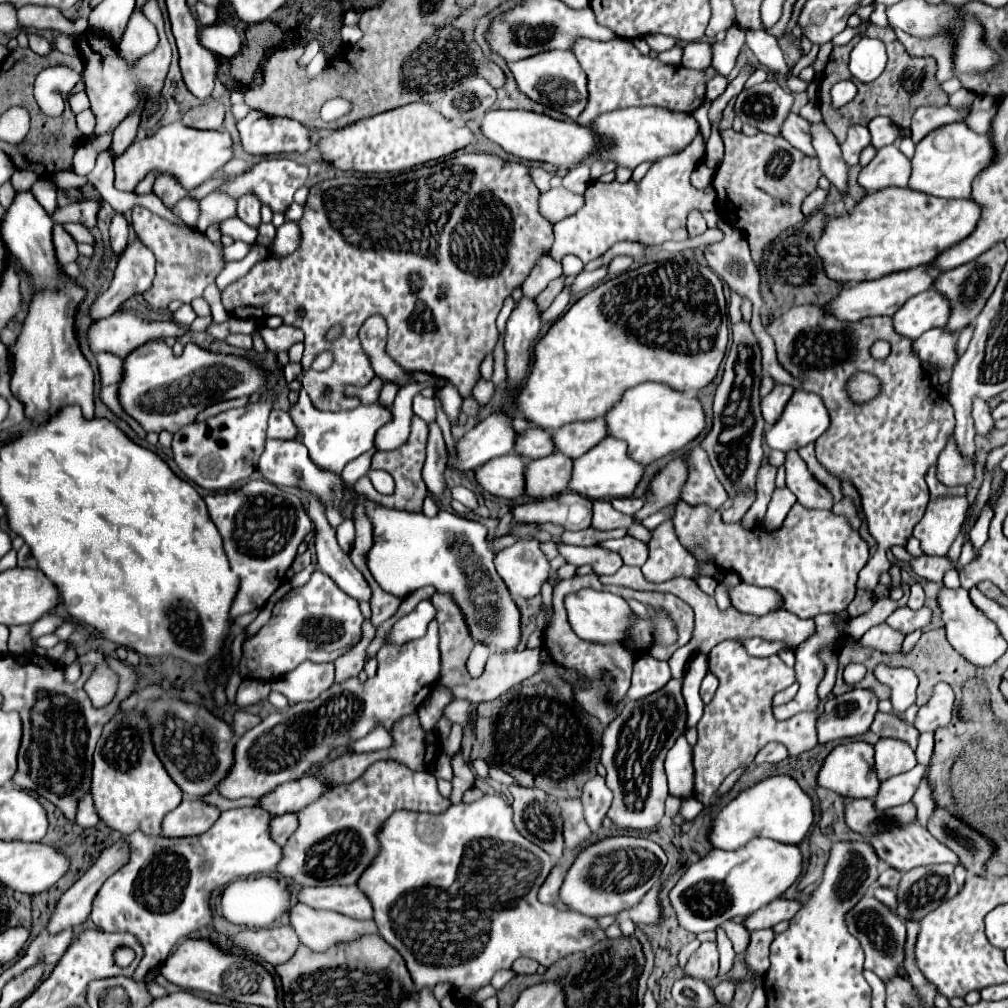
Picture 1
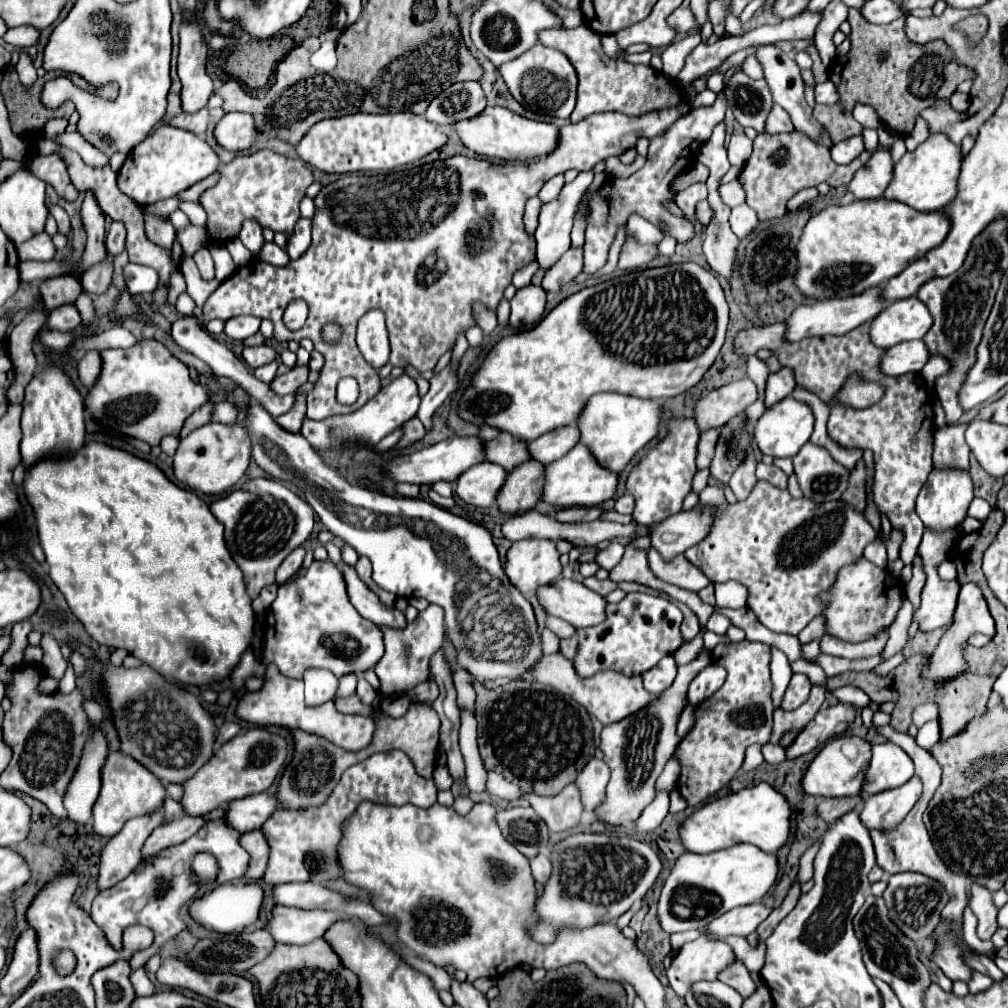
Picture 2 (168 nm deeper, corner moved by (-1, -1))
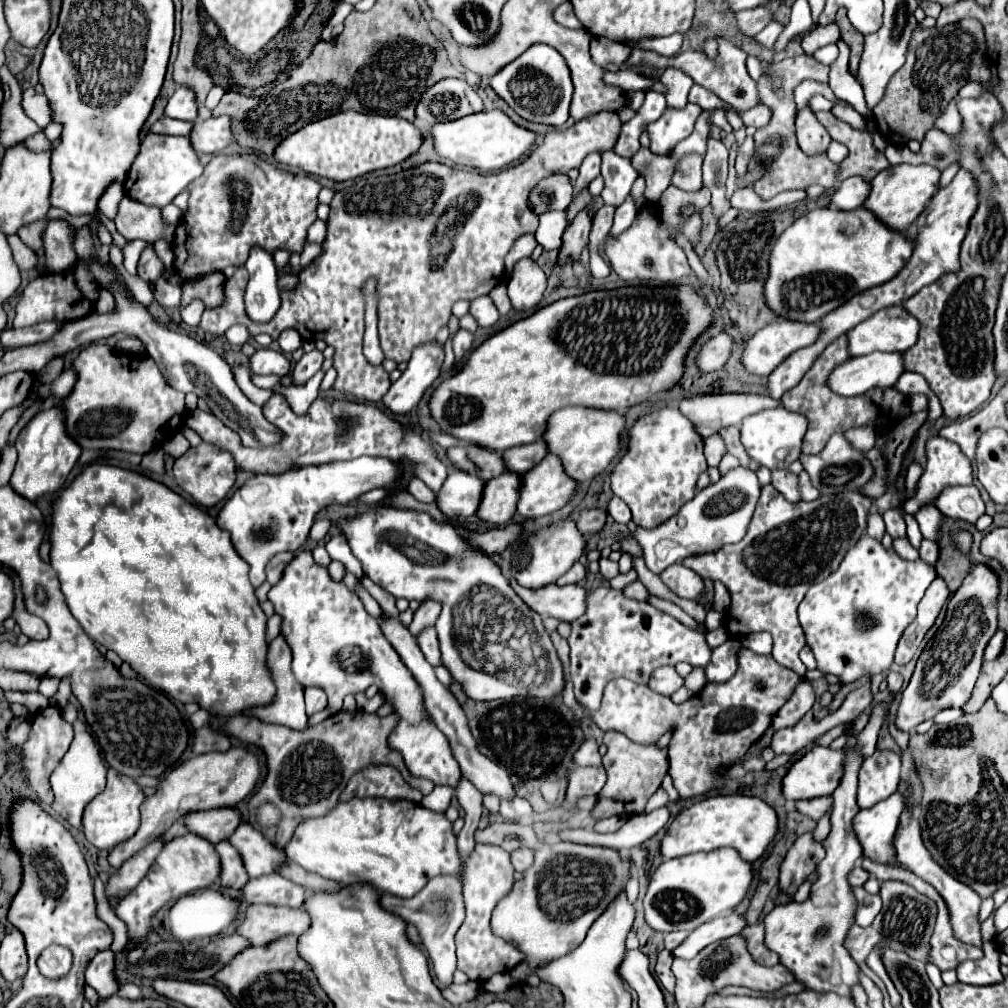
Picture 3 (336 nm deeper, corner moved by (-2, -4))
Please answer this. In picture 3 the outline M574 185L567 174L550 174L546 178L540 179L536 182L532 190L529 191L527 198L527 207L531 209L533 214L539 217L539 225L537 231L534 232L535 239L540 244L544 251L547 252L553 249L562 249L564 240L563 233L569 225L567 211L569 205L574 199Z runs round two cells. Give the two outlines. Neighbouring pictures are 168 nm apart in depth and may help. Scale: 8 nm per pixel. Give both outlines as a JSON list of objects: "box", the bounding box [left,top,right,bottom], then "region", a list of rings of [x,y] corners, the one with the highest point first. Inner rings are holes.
[{"box":[527,174,574,217],"region":[[[550,174],[529,191],[527,207],[538,217],[547,211],[566,211],[574,199],[574,185],[567,174]]]},{"box":[534,211,568,252],"region":[[[547,211],[539,216],[539,225],[534,232],[535,239],[545,252],[561,250],[563,233],[566,233],[568,225],[567,211]]]}]

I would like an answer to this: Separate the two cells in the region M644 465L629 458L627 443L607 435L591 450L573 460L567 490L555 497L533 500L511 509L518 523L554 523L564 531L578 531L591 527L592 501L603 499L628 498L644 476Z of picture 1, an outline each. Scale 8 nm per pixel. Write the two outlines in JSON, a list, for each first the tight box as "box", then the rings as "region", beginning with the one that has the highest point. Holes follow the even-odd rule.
[{"box":[567,435,644,501],"region":[[[607,435],[602,442],[573,460],[567,490],[582,494],[582,496],[592,501],[628,498],[632,496],[636,486],[644,476],[643,471],[644,465],[629,458],[627,443]]]},{"box":[511,490,592,531],"region":[[[568,490],[555,497],[514,506],[511,512],[519,524],[554,523],[564,531],[584,530],[592,524],[592,500]]]}]

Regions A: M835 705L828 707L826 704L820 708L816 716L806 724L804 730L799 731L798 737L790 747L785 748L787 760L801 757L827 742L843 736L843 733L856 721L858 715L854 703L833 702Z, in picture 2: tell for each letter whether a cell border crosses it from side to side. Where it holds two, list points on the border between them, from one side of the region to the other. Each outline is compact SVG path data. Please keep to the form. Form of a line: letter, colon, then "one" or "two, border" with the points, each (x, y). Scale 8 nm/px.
A: one

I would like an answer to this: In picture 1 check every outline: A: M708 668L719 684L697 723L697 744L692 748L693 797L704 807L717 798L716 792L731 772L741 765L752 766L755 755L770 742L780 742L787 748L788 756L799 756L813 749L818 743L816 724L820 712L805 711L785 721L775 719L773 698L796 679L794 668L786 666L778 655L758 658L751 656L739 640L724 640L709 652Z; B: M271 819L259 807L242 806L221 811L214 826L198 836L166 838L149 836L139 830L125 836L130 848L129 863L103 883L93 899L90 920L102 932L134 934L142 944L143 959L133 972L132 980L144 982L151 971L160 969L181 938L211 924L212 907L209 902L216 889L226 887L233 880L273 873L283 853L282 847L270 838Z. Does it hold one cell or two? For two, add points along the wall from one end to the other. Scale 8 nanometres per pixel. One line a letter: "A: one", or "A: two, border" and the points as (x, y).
A: one
B: one

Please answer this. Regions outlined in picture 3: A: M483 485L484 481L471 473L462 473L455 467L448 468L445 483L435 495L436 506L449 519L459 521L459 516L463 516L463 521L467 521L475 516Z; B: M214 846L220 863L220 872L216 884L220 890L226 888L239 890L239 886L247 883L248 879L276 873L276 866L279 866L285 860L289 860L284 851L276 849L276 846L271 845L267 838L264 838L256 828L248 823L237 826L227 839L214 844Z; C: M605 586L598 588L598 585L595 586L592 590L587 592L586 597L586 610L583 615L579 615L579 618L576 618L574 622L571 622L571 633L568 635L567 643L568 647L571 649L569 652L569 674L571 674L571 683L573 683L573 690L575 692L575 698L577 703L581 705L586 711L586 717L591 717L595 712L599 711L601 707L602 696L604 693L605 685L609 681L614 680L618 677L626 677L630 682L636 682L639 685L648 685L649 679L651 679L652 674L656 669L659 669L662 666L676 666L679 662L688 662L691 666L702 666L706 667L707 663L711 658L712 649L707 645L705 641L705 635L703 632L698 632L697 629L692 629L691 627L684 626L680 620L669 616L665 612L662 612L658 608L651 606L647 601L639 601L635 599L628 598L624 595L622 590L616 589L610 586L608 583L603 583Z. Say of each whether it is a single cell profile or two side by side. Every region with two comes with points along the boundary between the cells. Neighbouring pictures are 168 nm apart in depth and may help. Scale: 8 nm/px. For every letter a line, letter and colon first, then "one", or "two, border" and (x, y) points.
A: one
B: two, border (224, 840), (236, 849), (248, 878)
C: one

